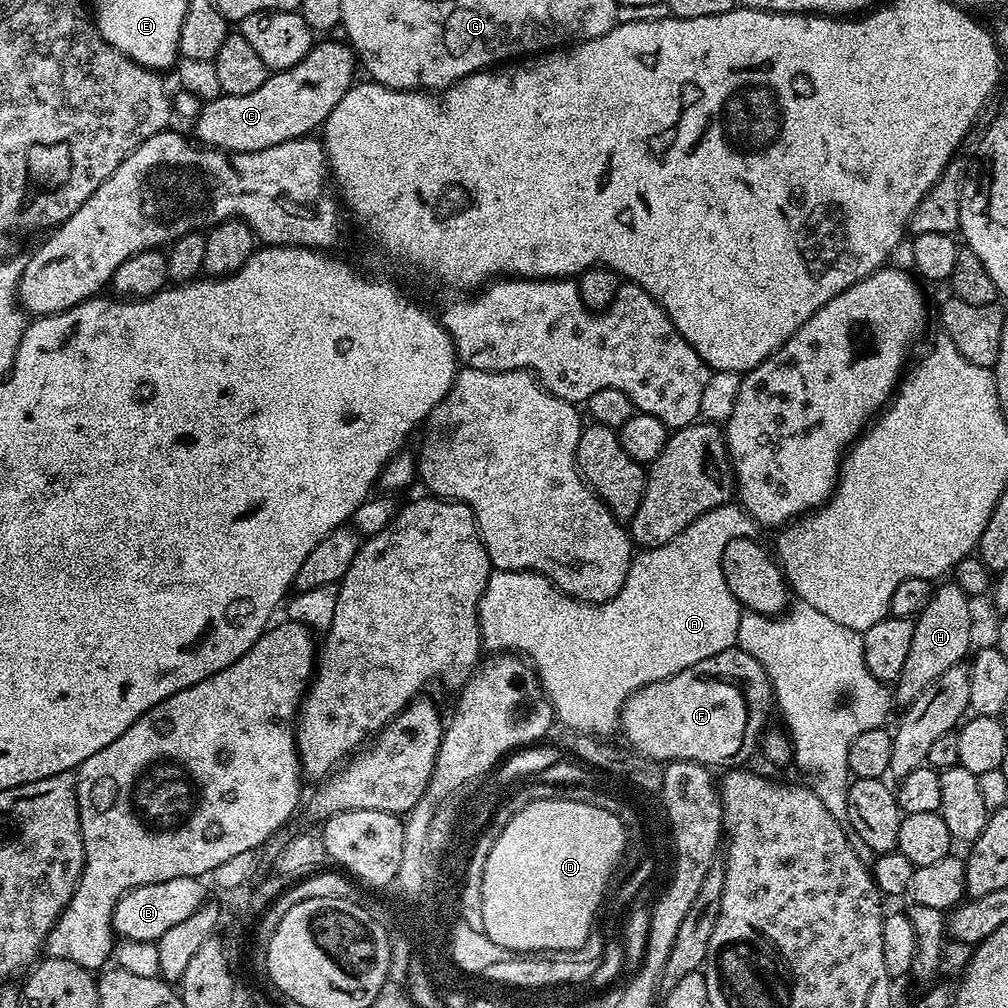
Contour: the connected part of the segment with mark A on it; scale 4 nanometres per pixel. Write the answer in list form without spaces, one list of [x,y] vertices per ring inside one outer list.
[[[729,502],[718,506],[714,510],[702,514],[694,522],[690,522],[690,526],[686,526],[686,530],[682,530],[682,534],[678,534],[675,540],[666,542],[657,548],[637,551],[632,557],[632,565],[626,574],[626,582],[622,586],[622,590],[618,590],[618,594],[614,594],[614,598],[607,600],[605,604],[586,604],[582,600],[574,599],[573,596],[567,596],[547,576],[538,572],[493,571],[492,575],[488,577],[486,590],[480,599],[480,638],[483,647],[492,654],[519,654],[521,657],[527,658],[537,678],[540,679],[540,684],[544,687],[545,696],[551,700],[553,708],[560,710],[564,720],[568,720],[568,723],[574,724],[578,728],[607,731],[612,727],[613,717],[620,716],[624,703],[642,686],[670,678],[674,674],[694,666],[694,662],[706,662],[706,658],[714,658],[726,649],[736,647],[738,622],[742,609],[740,603],[734,598],[734,594],[730,594],[730,586],[726,586],[726,578],[722,574],[722,550],[726,550],[726,546],[730,542],[734,542],[734,538],[755,537],[756,531],[758,531],[756,521],[745,508],[740,507],[739,503]]]

